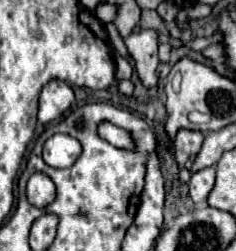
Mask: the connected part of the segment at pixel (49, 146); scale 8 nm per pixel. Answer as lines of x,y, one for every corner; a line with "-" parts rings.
65,134
51,136
43,146
43,160
51,168
69,168
79,158
79,142

